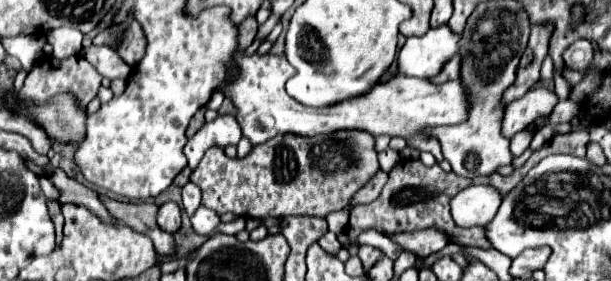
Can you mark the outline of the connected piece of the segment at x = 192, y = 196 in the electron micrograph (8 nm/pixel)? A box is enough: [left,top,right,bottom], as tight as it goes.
[182,183,200,217]

